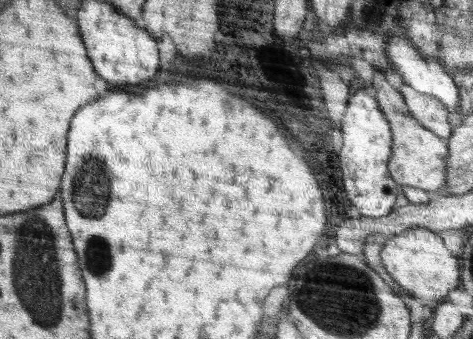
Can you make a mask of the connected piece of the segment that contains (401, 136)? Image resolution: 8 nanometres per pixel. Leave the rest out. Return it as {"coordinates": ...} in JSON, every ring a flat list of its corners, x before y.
{"coordinates":[[382,71,374,74,370,88,374,92,380,112,388,120,392,134,392,153,387,163,392,179,400,187,412,186,434,193,445,190,448,183,449,140,438,137,432,130,426,129,410,113,400,89,389,84]]}

